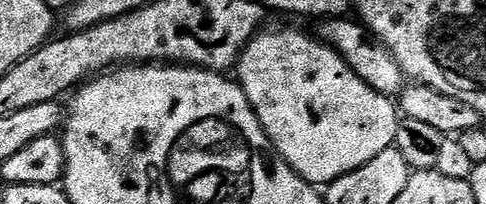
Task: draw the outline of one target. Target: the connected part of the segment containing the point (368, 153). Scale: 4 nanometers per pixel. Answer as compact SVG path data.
M267 31L257 34L241 55L238 82L262 129L268 134L272 148L307 183L330 184L338 177L374 161L378 153L395 144L398 107L389 96L370 89L370 85L366 85L366 81L350 69L350 65L346 65L343 57L319 38L311 39L300 31Z

